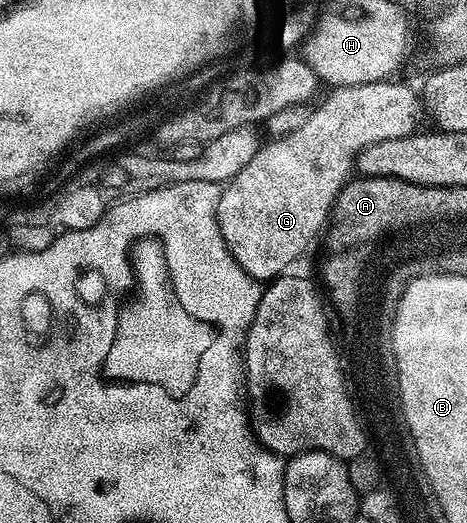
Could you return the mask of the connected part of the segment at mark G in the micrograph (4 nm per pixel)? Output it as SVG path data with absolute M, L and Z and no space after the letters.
M398 79L378 80L377 82L365 82L364 84L344 84L334 89L335 94L321 107L315 108L311 113L309 122L296 130L293 134L285 136L281 139L274 139L272 142L259 147L253 158L246 163L245 168L241 170L235 177L222 185L219 193L219 201L217 202L217 226L221 230L221 238L225 242L225 246L233 254L233 258L241 266L241 270L245 270L254 280L260 282L270 282L286 273L287 268L307 247L311 244L311 239L315 235L324 231L325 225L328 223L335 200L339 196L349 177L353 172L355 156L365 146L369 146L373 142L385 142L385 138L405 138L412 136L420 127L419 124L419 96L407 84L398 84Z

